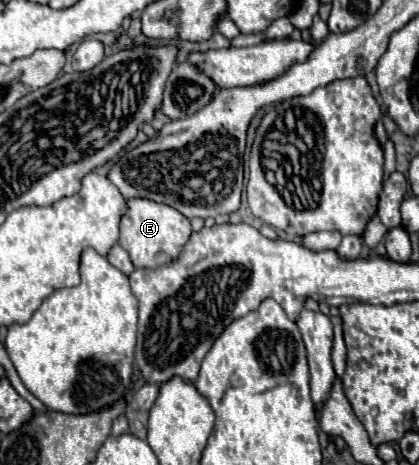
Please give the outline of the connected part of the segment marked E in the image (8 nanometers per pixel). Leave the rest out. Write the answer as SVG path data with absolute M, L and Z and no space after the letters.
M127 200L127 212L121 218L121 236L119 244L127 250L135 268L161 268L179 258L183 244L191 238L191 222L175 208L167 204L157 204L153 200Z

